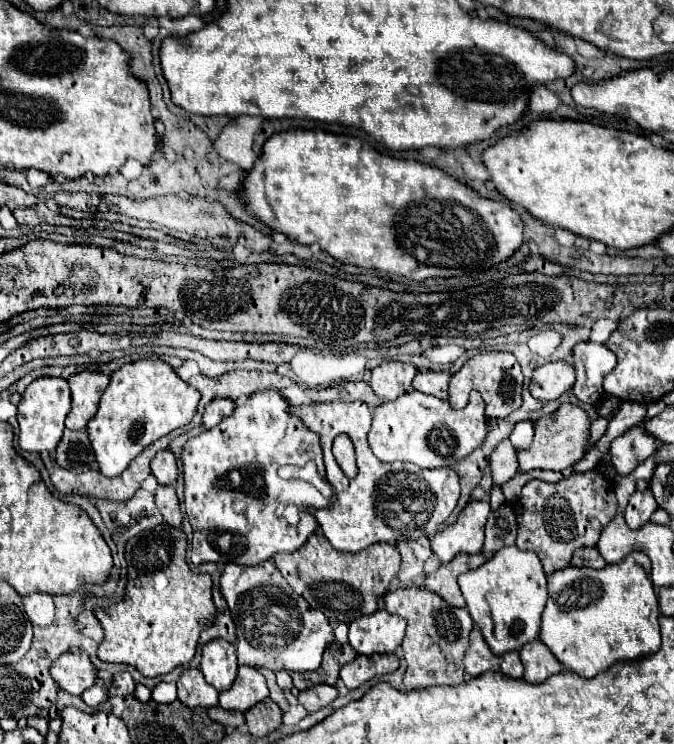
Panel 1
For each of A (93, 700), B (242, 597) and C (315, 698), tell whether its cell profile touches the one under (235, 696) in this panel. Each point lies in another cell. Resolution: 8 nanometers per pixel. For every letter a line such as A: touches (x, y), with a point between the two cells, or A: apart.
A: apart
B: touches (249, 665)
C: apart

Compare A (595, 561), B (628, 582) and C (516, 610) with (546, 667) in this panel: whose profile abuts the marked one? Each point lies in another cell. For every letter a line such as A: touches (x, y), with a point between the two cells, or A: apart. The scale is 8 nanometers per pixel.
A: apart
B: touches (551, 652)
C: touches (528, 643)

